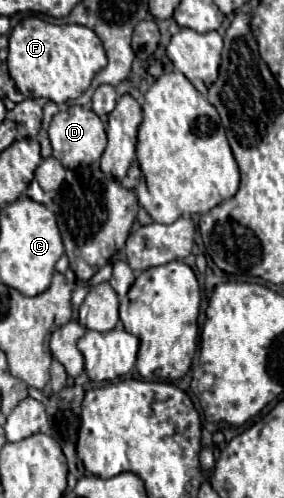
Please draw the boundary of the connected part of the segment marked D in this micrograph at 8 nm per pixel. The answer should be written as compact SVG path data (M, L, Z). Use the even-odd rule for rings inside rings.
M70 106L64 112L58 112L52 118L50 124L50 142L54 148L54 158L62 162L64 168L78 168L78 166L90 166L100 160L104 148L106 148L106 132L102 120L96 116L96 112L86 110L82 106Z

